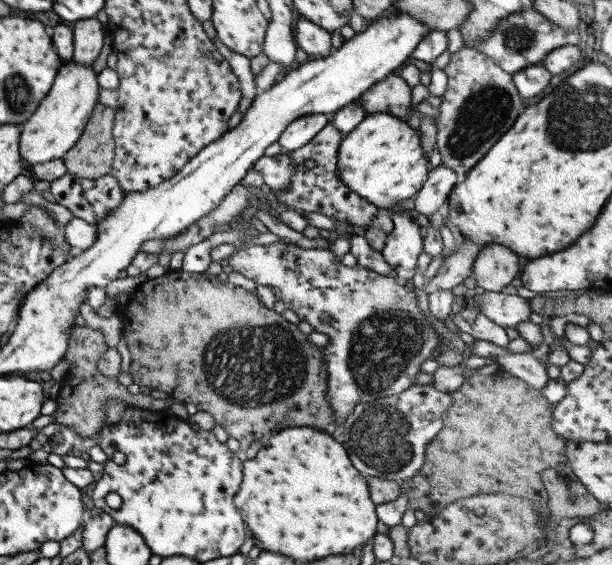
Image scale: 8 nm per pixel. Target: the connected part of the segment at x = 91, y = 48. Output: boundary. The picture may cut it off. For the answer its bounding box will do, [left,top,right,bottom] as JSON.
[71,17,106,66]

